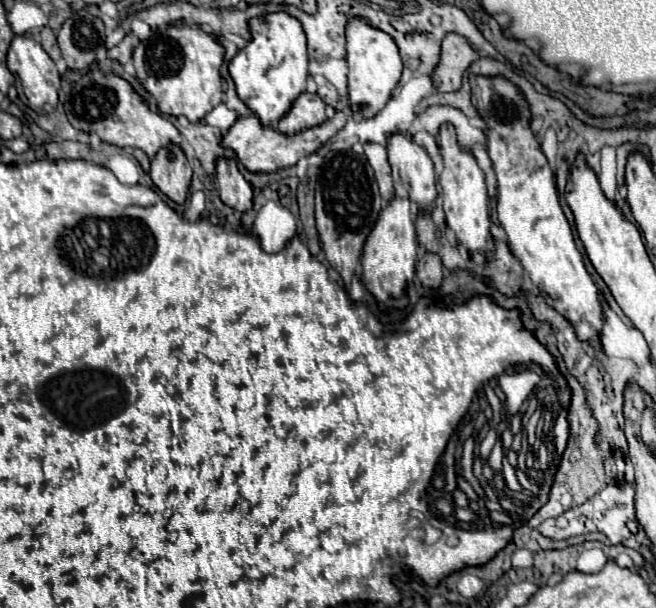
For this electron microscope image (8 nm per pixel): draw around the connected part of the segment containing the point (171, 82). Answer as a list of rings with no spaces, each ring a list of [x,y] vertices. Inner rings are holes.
[[[167,27],[163,33],[153,33],[149,41],[141,41],[133,51],[135,75],[141,87],[157,101],[165,115],[187,117],[191,123],[203,121],[205,115],[221,103],[221,63],[223,47],[193,27]]]

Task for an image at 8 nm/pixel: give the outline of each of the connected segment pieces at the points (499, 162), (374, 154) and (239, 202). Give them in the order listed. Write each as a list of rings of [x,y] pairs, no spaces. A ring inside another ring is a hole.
[[[471,77],[471,89],[471,101],[487,123],[487,151],[497,173],[497,213],[509,237],[511,253],[521,261],[533,285],[547,297],[549,305],[573,325],[577,339],[599,339],[605,321],[601,293],[583,265],[583,257],[559,205],[555,175],[531,133],[531,115],[525,97],[503,77]]]
[[[367,143],[365,155],[367,155],[369,165],[375,171],[375,179],[379,183],[381,197],[385,203],[389,203],[395,197],[395,189],[393,189],[393,179],[391,179],[391,165],[387,161],[387,149],[377,143]]]
[[[219,159],[217,161],[217,187],[219,197],[225,205],[247,213],[253,207],[253,187],[239,173],[235,159]]]

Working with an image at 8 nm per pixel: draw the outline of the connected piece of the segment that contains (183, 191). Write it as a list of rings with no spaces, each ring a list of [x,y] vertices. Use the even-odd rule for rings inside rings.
[[[159,151],[151,161],[149,177],[177,205],[183,205],[187,201],[191,175],[191,165],[181,151],[175,151],[175,159],[169,159],[165,151]]]

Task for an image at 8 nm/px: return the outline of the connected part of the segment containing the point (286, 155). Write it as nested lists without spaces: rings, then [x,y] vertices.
[[[347,107],[345,111],[339,111],[335,113],[331,119],[327,119],[323,125],[319,127],[313,127],[313,129],[307,129],[303,133],[297,133],[297,135],[281,135],[279,131],[275,129],[265,129],[259,119],[255,115],[251,117],[245,117],[245,119],[237,119],[233,123],[233,127],[221,137],[221,147],[225,149],[231,149],[235,153],[235,159],[241,161],[241,165],[251,171],[251,173],[275,173],[279,169],[287,169],[287,167],[293,167],[299,159],[315,153],[327,139],[331,139],[345,123],[345,117],[351,115],[351,109]]]

